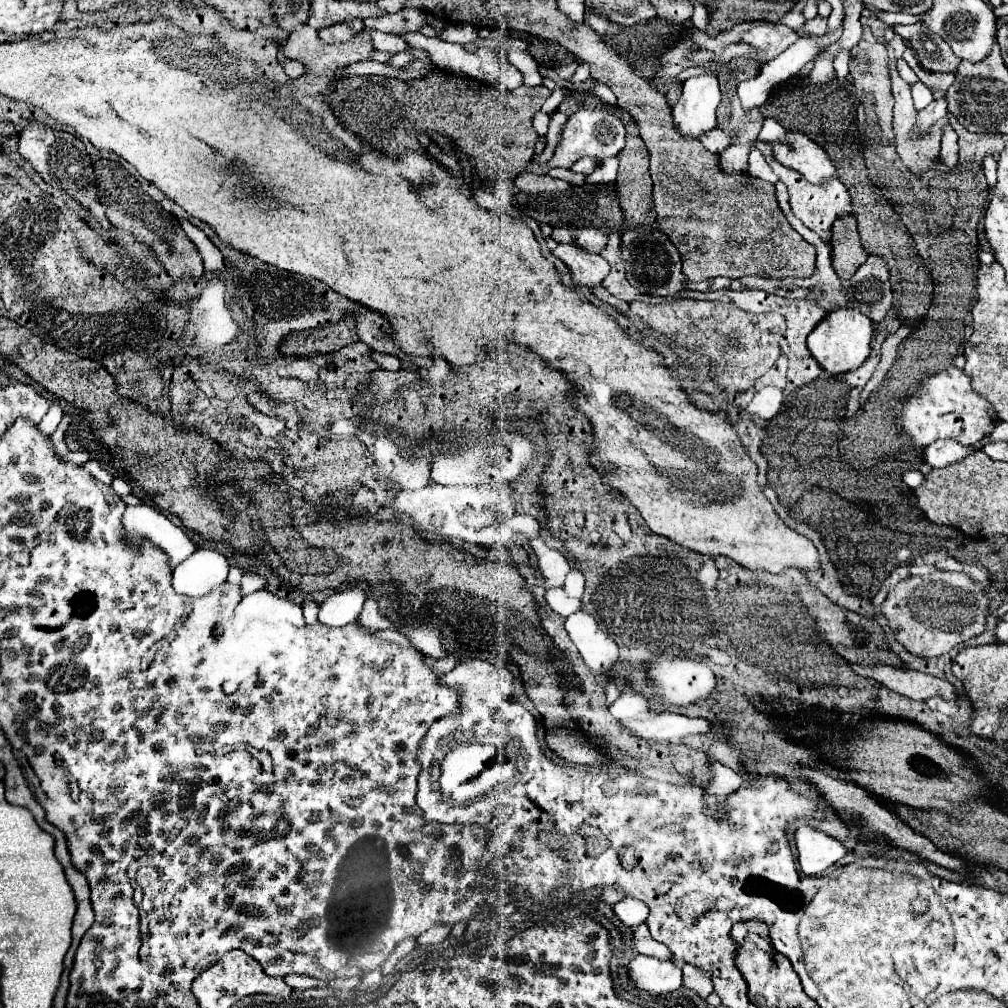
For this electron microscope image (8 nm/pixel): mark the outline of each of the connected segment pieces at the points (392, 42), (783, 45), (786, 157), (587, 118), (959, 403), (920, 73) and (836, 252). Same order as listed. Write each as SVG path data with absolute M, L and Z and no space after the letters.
M372 31L372 43L378 51L390 51L390 53L398 53L398 51L406 51L408 43L392 33L382 33L382 31Z
M774 23L774 25L752 27L750 31L744 33L742 41L746 41L746 43L754 45L756 49L760 49L764 53L764 57L760 57L756 61L766 63L766 61L774 59L776 55L780 55L782 51L786 51L792 43L796 43L798 35L790 27L786 27L782 23Z
M788 133L786 143L772 143L772 149L782 165L802 173L810 183L820 185L836 177L836 167L826 151L802 133Z
M606 107L580 109L568 117L568 123L562 129L562 141L558 143L552 159L548 163L542 163L542 165L530 161L524 169L528 173L534 173L534 175L546 175L554 167L572 167L584 155L590 155L596 159L612 157L612 155L618 155L620 149L624 147L624 137L626 137L626 127L610 109L606 109Z
M956 367L927 377L919 390L904 401L902 427L914 445L930 445L944 437L954 437L964 445L976 445L1000 423L994 409L970 387L970 377Z
M921 66L914 71L919 79L932 91L934 99L945 96L948 88L955 81L953 73L930 72Z
M838 217L832 225L832 265L840 279L848 281L856 269L866 261L866 251L860 243L856 217Z

